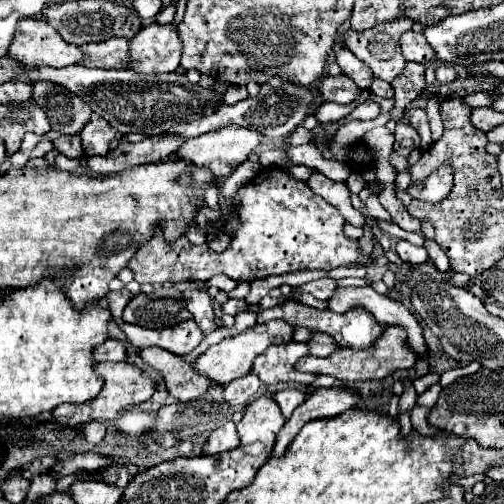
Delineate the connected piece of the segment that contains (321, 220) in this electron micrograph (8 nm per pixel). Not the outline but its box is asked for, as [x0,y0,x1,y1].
[127,166,373,284]

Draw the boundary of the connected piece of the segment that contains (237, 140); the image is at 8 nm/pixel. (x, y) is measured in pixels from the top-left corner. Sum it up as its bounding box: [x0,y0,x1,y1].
[177,126,265,178]

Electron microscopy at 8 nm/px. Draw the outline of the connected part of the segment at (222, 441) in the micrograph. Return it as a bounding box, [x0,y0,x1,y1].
[205,422,239,454]

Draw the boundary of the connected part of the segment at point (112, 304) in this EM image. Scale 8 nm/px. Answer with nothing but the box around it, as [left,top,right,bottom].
[105,290,135,320]

